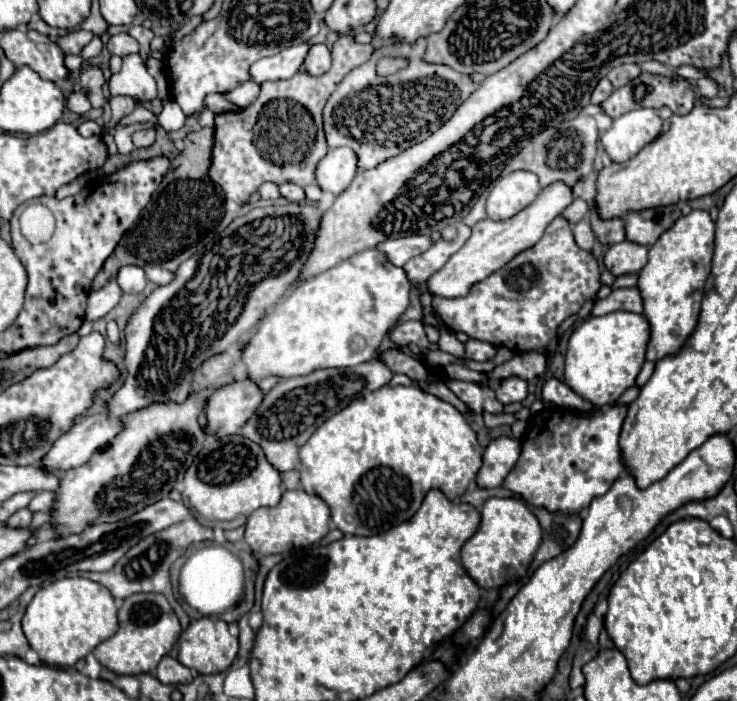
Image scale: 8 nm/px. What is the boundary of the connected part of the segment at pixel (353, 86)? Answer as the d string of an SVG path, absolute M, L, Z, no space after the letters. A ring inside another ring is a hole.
M419 38L417 42L411 42L411 44L409 42L391 42L387 46L377 48L365 64L361 64L359 68L355 68L353 72L349 72L345 76L345 80L337 86L337 90L331 94L331 98L327 100L327 104L323 108L323 130L325 130L329 148L347 146L357 154L357 158L359 158L357 166L361 170L375 168L377 164L401 154L403 150L415 146L421 140L429 138L435 130L439 130L455 114L455 110L477 90L477 84L471 80L471 76L455 72L449 66L423 62L421 56L425 54L425 46L427 46L425 38ZM383 56L407 56L409 66L393 76L381 78L381 76L377 76L375 66Z

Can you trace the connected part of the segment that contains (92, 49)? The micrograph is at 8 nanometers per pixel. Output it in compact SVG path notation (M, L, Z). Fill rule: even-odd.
M95 36L95 38L81 50L81 56L83 56L85 60L91 60L91 58L95 58L95 56L101 52L101 48L103 48L103 42L101 42L99 36Z

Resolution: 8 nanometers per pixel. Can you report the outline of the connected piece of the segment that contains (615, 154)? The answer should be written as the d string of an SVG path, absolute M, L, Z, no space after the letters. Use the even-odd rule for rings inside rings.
M653 108L631 110L613 122L613 128L601 136L601 144L613 162L627 162L659 136L661 124Z

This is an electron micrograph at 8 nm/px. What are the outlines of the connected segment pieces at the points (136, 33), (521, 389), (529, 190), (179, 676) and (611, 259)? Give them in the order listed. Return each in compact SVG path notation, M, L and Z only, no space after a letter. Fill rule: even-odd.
M131 26L127 32L129 32L137 42L139 42L139 46L141 46L139 54L141 54L141 56L143 56L143 60L147 62L147 60L149 60L149 56L151 56L149 42L153 40L153 32L151 32L149 28L145 28L145 26Z
M509 378L509 380L501 380L499 388L495 390L497 400L503 404L513 404L513 402L521 402L527 396L527 382L521 378Z
M517 170L501 176L487 196L487 216L491 220L507 220L529 206L537 198L539 190L533 172Z
M163 656L159 666L155 668L155 676L163 682L163 684L181 684L181 682L191 682L193 674L187 666L183 666L179 660L171 658L171 656Z
M623 240L619 244L613 244L609 252L605 254L605 266L615 274L633 274L639 272L647 264L647 246Z

